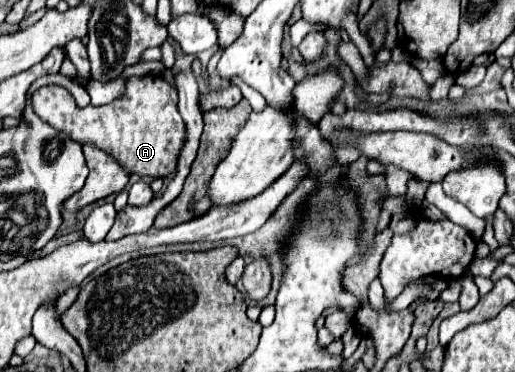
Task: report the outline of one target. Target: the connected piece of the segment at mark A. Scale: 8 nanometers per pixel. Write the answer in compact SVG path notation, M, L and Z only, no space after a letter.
M161 75L129 77L125 97L109 105L77 109L69 91L57 85L41 87L31 97L37 115L61 133L67 133L77 143L93 143L109 151L119 163L137 175L167 177L175 171L173 159L177 159L177 147L185 137L185 123L177 111L177 89L171 87Z

